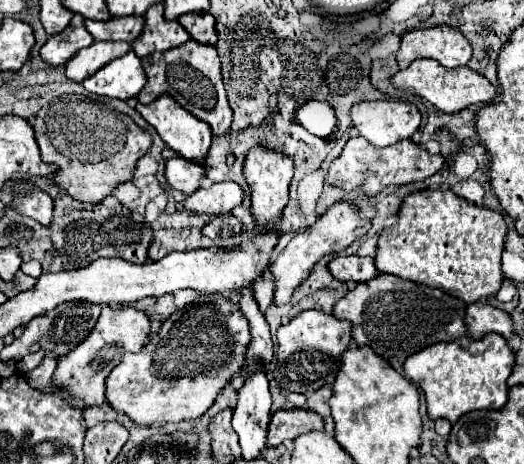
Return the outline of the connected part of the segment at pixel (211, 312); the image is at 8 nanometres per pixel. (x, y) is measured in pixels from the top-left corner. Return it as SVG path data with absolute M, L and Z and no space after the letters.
M224 294L200 296L196 302L170 314L162 322L158 334L152 336L138 354L122 356L120 364L110 372L106 380L108 404L120 414L128 414L136 424L146 426L200 418L214 404L222 388L242 370L250 340L250 324L242 314L238 302L228 300Z

